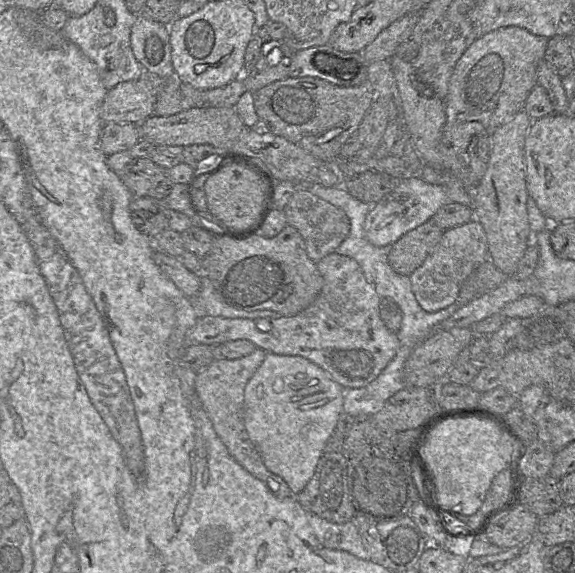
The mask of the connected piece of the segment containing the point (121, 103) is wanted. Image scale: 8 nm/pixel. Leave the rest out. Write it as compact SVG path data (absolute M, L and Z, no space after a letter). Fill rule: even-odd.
M145 75L137 80L118 84L108 90L100 108L100 116L107 123L139 124L153 115L157 94L166 79Z

